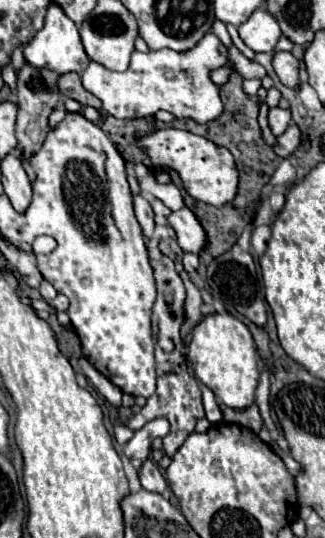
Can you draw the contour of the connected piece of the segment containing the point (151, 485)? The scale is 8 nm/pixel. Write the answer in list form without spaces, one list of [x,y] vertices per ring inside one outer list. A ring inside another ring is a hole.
[[[148,460],[148,462],[142,466],[142,470],[138,472],[138,476],[140,476],[140,484],[142,484],[144,490],[156,492],[156,494],[166,494],[168,484],[166,484],[166,480],[164,480],[164,476],[162,476],[162,472],[158,470],[158,466],[156,466],[154,460]]]

